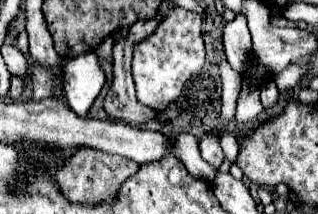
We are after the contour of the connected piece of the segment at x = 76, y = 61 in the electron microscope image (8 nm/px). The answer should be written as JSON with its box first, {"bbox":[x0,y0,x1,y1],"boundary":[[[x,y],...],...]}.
{"bbox":[63,52,105,116],"boundary":[[[95,52],[67,60],[63,68],[63,92],[67,104],[73,108],[77,116],[87,116],[103,84],[105,84],[105,74],[99,66]]]}

